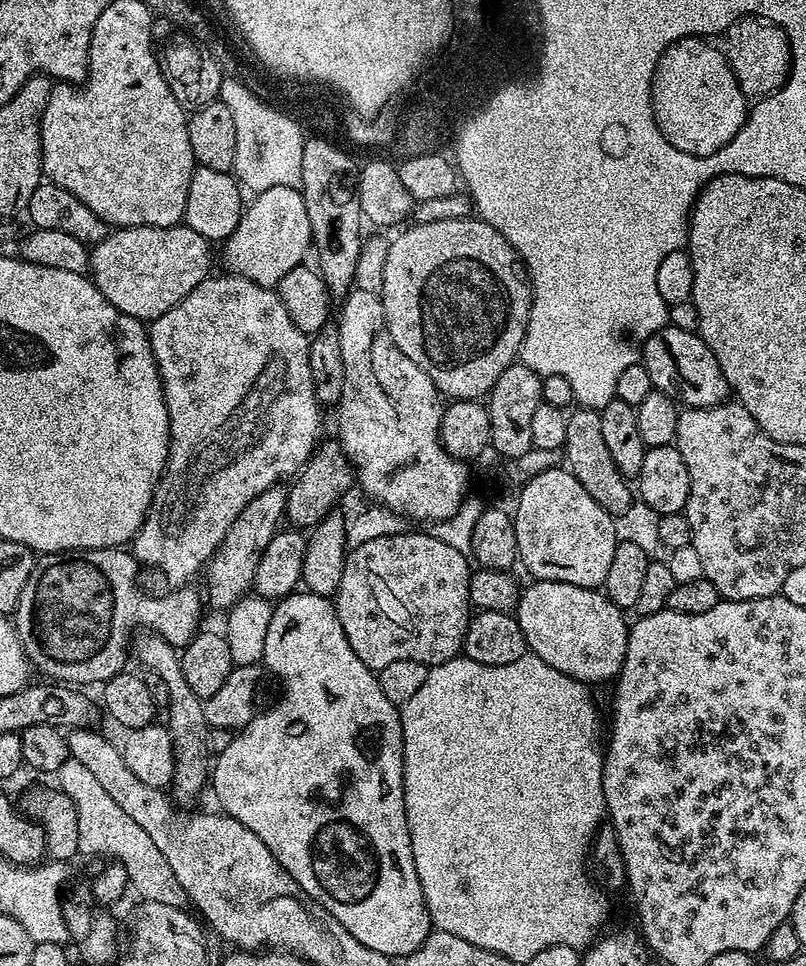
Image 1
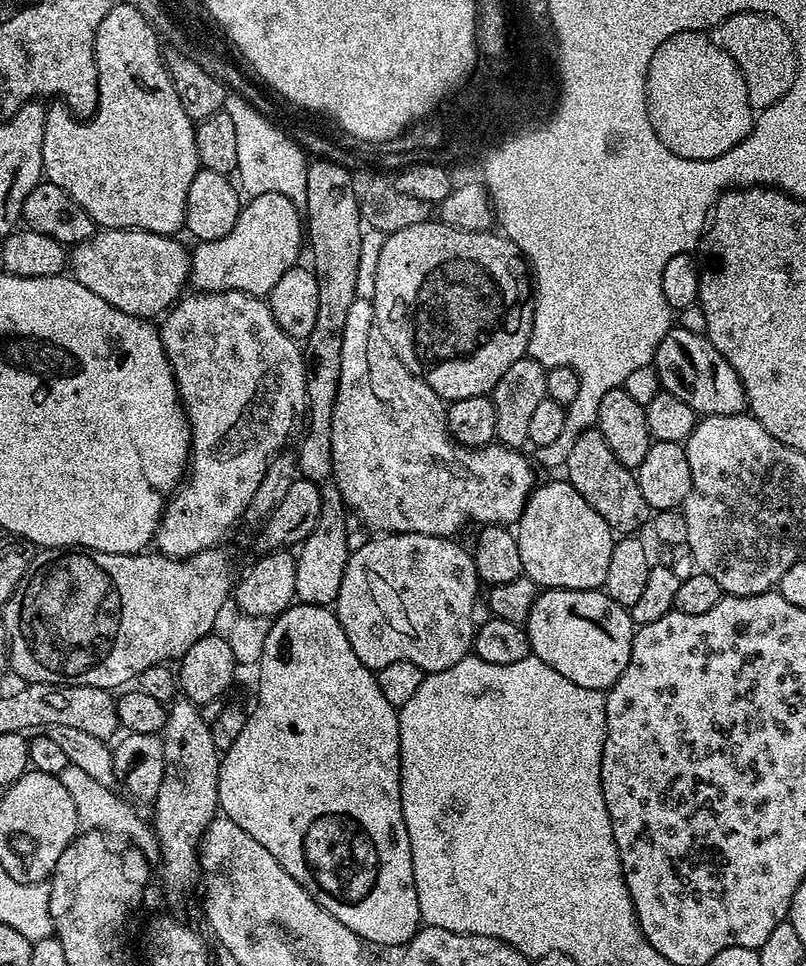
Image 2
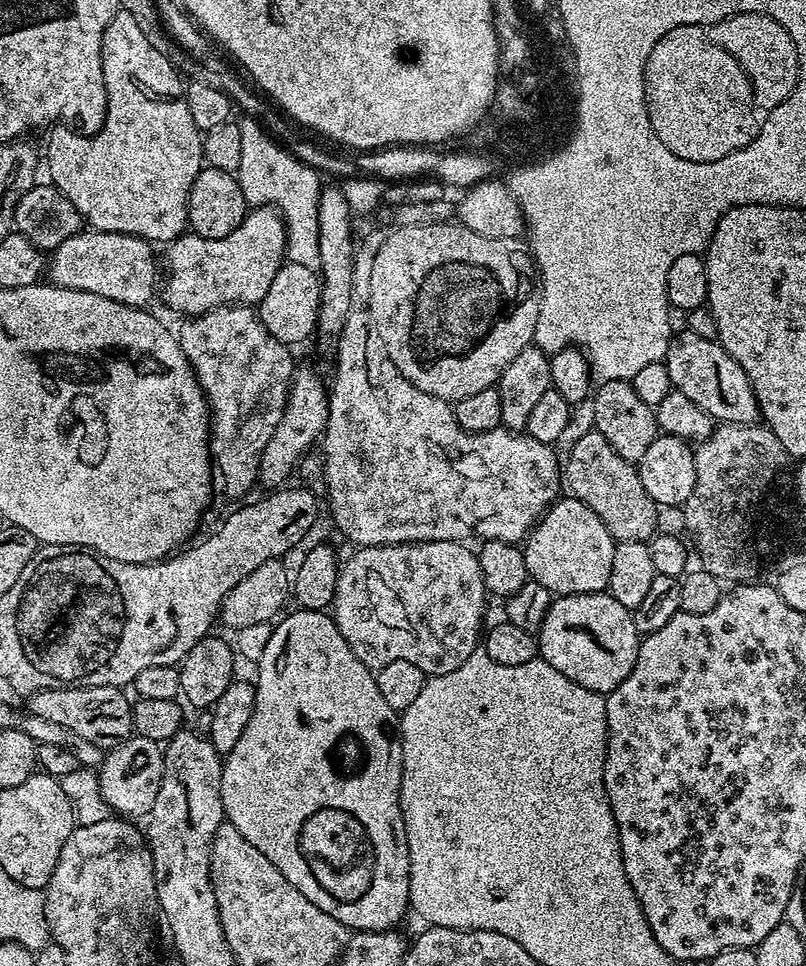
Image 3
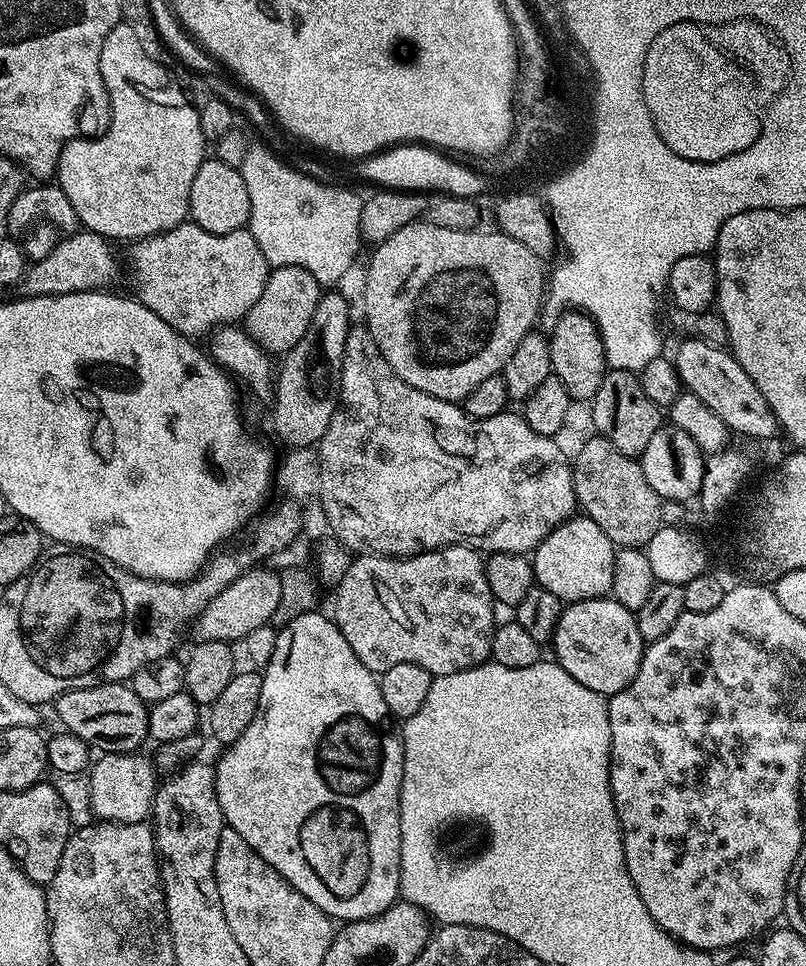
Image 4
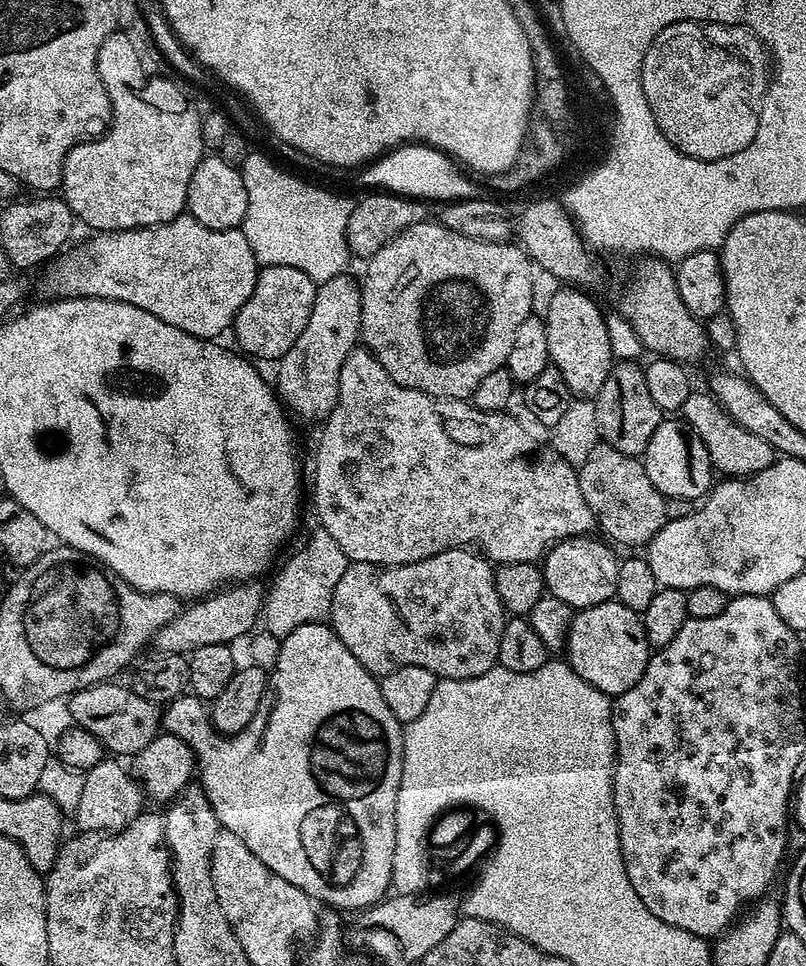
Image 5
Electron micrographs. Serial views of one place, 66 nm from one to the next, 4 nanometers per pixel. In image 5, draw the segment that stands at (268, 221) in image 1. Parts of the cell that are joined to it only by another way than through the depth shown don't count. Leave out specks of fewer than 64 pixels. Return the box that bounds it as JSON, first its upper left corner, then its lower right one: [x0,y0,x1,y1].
[44,214,258,341]

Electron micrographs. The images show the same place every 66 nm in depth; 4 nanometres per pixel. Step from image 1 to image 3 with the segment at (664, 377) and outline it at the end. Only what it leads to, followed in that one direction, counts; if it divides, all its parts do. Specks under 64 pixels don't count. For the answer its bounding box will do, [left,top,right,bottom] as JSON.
[664,328,761,424]

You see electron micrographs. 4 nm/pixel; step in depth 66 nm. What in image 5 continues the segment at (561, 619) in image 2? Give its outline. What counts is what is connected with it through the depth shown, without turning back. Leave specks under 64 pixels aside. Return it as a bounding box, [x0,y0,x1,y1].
[566,598,650,698]

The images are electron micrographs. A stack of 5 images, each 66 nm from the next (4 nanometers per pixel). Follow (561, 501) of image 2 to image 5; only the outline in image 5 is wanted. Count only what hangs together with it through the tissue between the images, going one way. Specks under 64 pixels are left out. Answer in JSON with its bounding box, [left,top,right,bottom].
[542,535,620,610]

